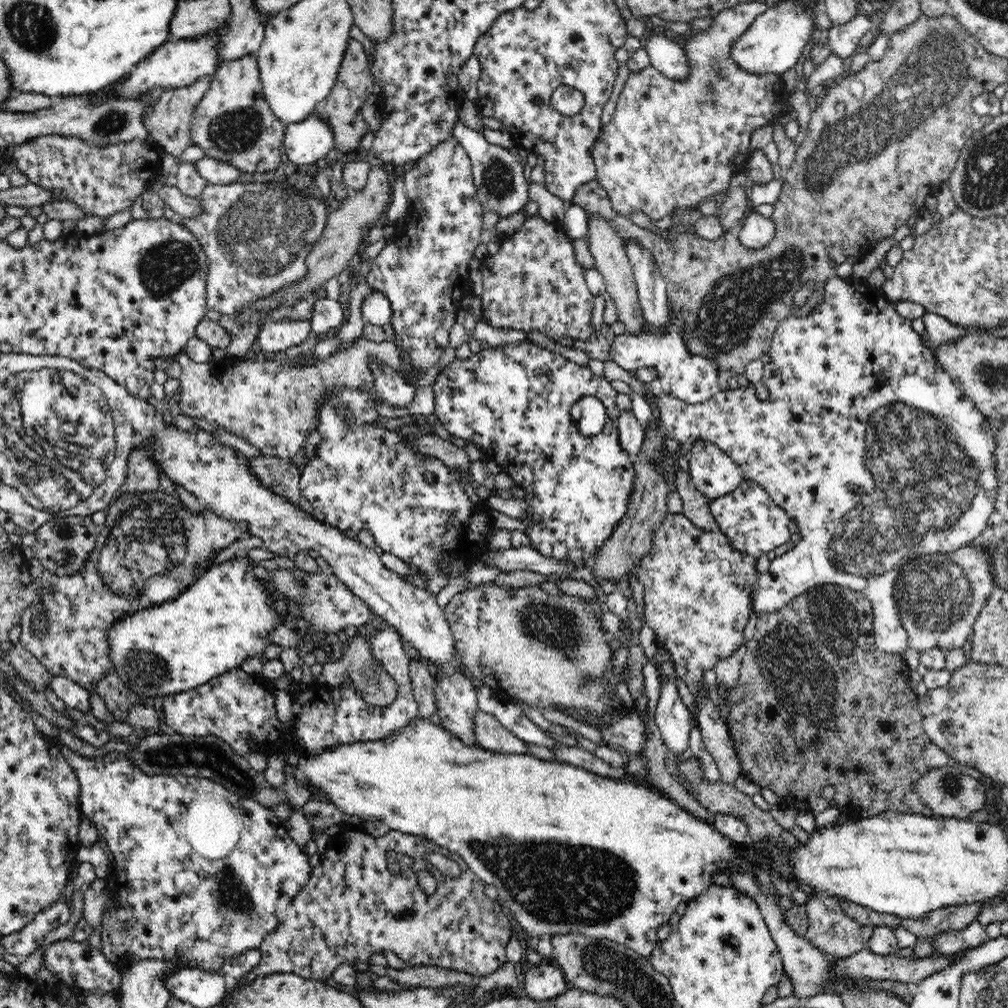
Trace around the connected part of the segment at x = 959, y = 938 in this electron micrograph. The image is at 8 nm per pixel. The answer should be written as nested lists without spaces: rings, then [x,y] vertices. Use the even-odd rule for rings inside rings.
[[[977,920],[965,929],[938,933],[932,937],[934,950],[940,955],[952,955],[986,942],[986,927]]]

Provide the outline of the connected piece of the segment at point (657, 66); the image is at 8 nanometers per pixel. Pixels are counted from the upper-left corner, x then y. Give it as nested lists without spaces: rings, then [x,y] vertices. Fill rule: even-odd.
[[[658,30],[649,31],[645,35],[642,47],[646,49],[651,66],[657,74],[670,80],[682,80],[688,76],[691,67],[687,62],[684,47],[664,37]]]

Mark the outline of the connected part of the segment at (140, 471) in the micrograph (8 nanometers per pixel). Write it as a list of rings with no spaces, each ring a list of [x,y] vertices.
[[[134,450],[129,456],[127,478],[115,493],[115,498],[121,497],[126,493],[155,491],[158,487],[158,468],[155,467],[154,459],[150,459],[148,451]]]

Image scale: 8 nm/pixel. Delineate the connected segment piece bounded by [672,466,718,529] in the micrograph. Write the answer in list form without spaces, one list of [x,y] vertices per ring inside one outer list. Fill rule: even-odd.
[[[674,466],[674,486],[681,496],[683,513],[697,525],[698,528],[717,529],[717,522],[708,506],[707,498],[698,490],[692,481],[689,471]]]

